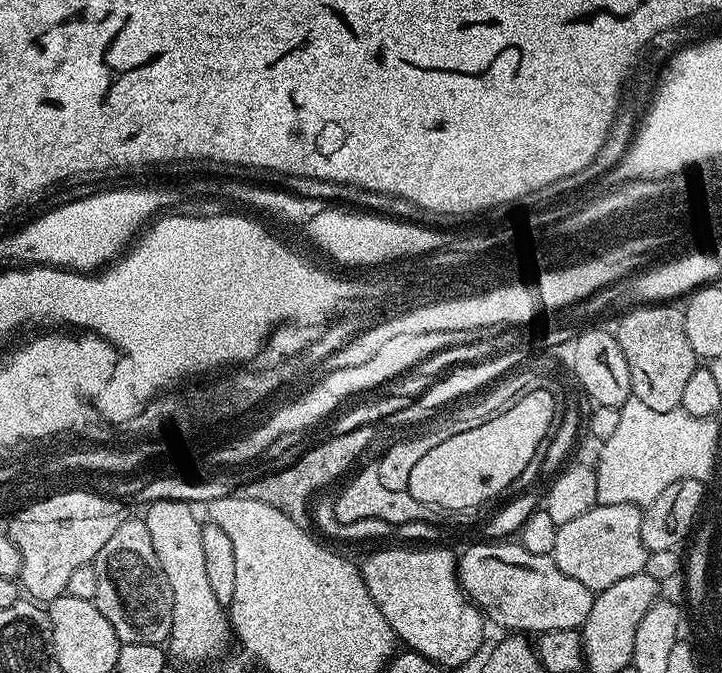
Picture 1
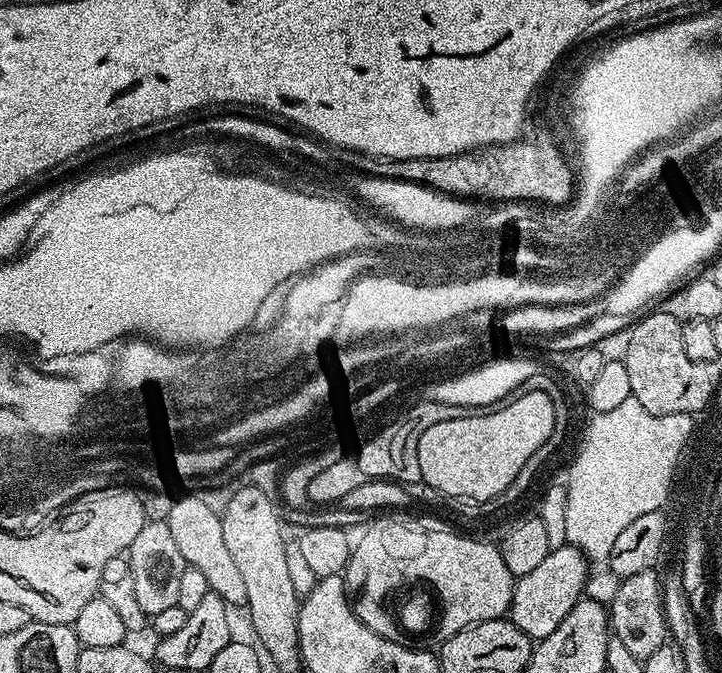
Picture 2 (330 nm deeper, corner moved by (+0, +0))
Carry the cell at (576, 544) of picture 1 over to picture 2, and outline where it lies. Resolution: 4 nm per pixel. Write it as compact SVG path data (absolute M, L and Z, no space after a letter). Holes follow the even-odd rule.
M563 544L560 548L553 548L546 559L530 574L519 577L512 585L512 607L510 619L533 641L544 640L566 618L566 614L584 596L584 587L590 575L589 557L572 544Z

